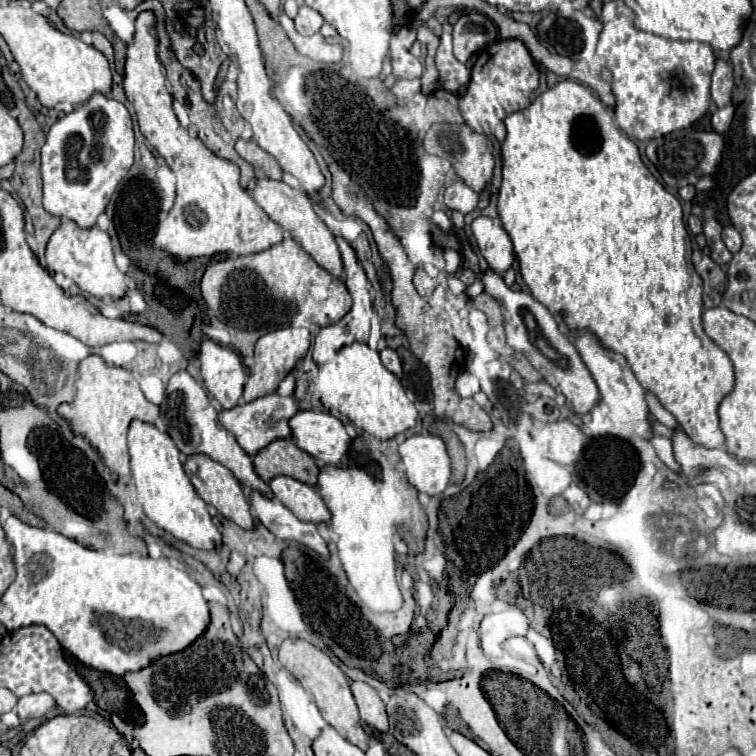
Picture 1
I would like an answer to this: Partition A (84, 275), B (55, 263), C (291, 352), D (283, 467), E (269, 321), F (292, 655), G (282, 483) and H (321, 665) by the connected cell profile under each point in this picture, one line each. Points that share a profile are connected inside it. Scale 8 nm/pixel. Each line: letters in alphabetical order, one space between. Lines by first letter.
A B
C
D
E
F H
G

